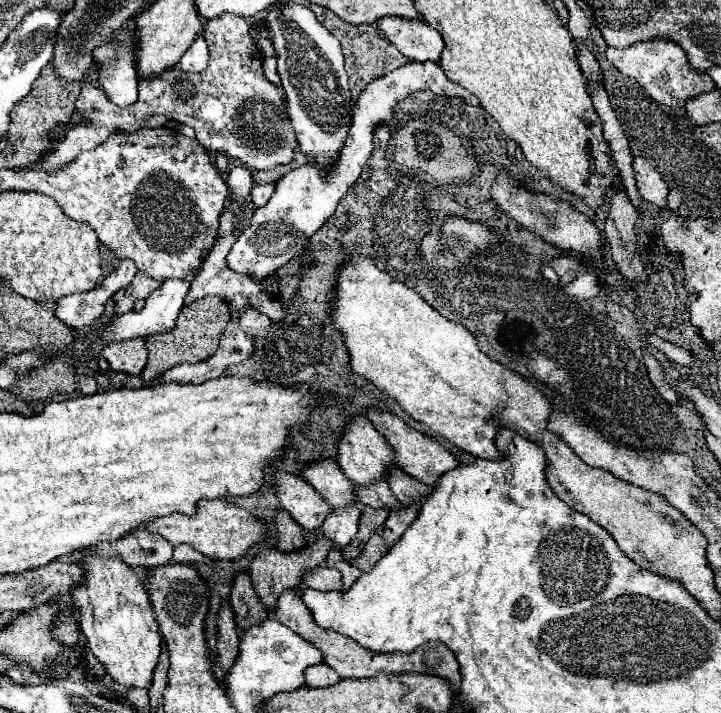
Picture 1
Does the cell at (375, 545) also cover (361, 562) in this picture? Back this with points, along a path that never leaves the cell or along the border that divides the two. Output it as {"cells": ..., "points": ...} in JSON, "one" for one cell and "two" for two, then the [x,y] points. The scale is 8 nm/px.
{"cells":"one","points":[[370,554]]}

